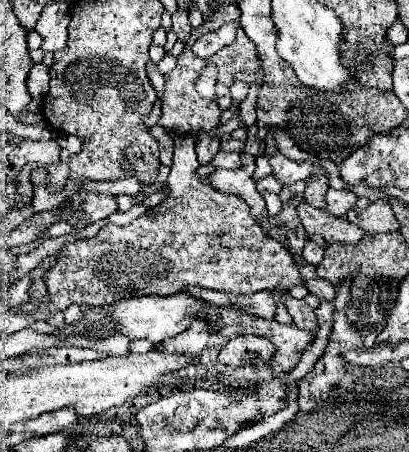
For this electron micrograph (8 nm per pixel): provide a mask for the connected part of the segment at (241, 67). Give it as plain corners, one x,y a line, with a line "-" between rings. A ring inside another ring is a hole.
239,27
237,37
231,45
223,47
219,53
215,53
215,65
217,65
217,85
215,95
223,97
229,93
229,87
237,81
235,75
255,75
261,73
261,63
257,57
255,43
245,35
245,31

